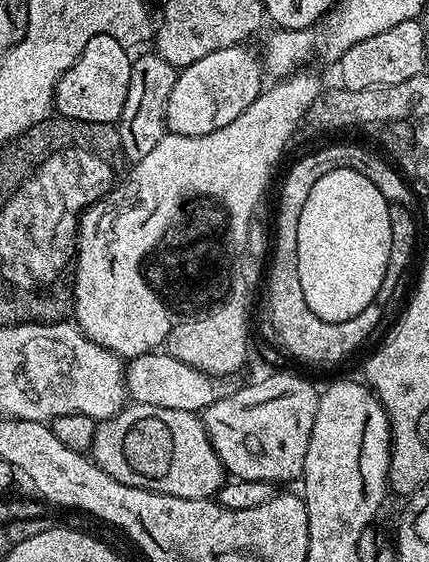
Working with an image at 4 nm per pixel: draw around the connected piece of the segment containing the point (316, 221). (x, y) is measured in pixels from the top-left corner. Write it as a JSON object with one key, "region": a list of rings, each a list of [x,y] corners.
{"region":[[[336,169],[324,174],[309,191],[297,231],[299,278],[304,290],[304,302],[316,317],[324,318],[324,322],[343,324],[348,318],[356,318],[356,314],[360,314],[360,310],[364,310],[364,306],[376,298],[380,282],[384,282],[384,270],[388,270],[391,250],[390,204],[380,190],[354,170]]]}

